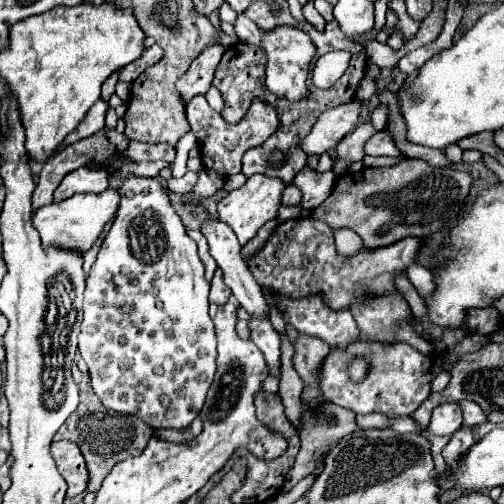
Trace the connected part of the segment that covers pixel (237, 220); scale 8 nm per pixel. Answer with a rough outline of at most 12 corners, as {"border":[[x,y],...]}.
{"border":[[254,174],[218,202],[240,246],[276,218],[282,180]]}

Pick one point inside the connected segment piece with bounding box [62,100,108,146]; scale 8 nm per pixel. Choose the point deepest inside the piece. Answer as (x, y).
(94, 121)

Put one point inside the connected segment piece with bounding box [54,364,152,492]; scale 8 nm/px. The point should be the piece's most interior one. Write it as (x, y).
(105, 438)

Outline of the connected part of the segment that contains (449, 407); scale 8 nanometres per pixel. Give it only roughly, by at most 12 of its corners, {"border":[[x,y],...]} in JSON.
{"border":[[458,402],[440,404],[432,412],[428,430],[450,436],[462,428]]}

